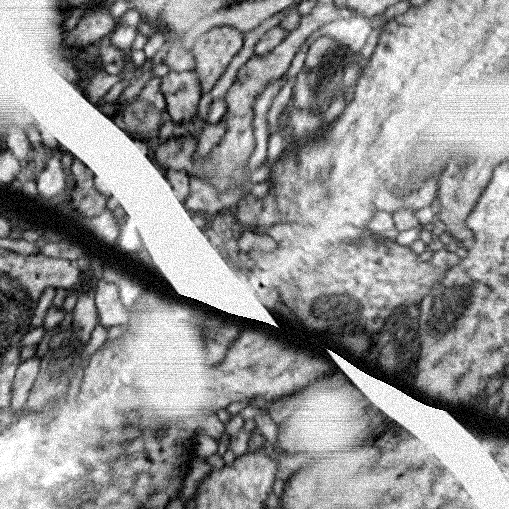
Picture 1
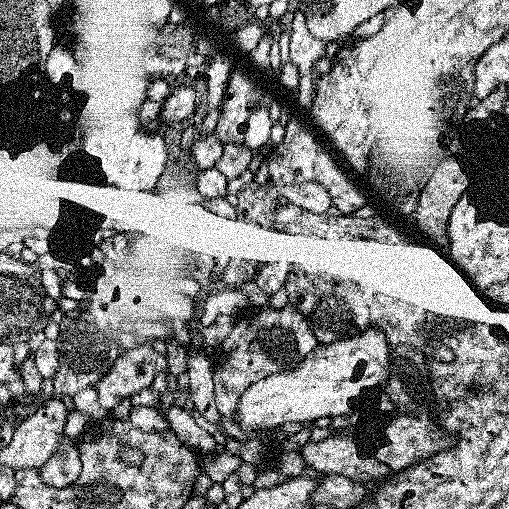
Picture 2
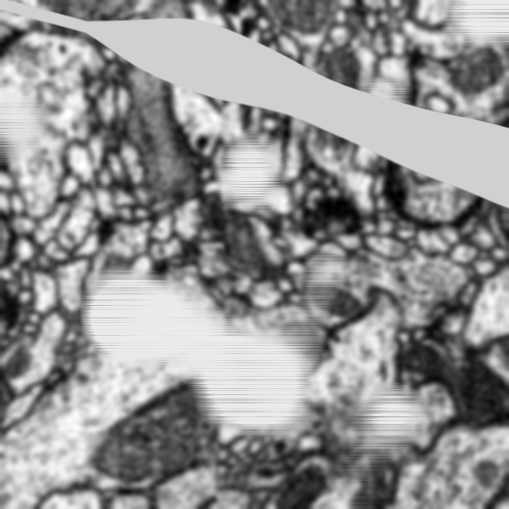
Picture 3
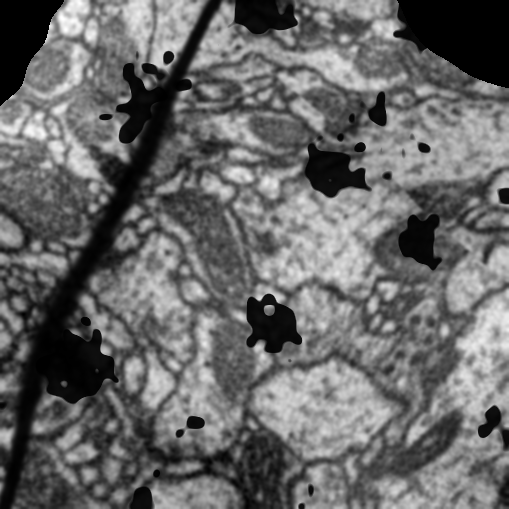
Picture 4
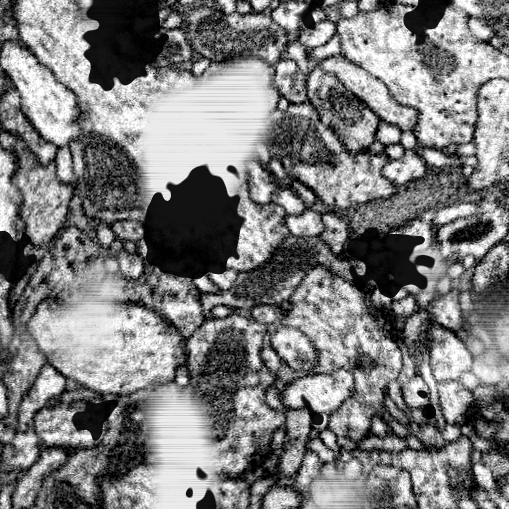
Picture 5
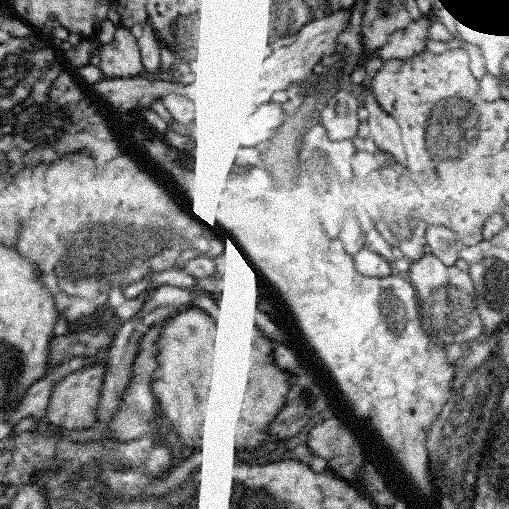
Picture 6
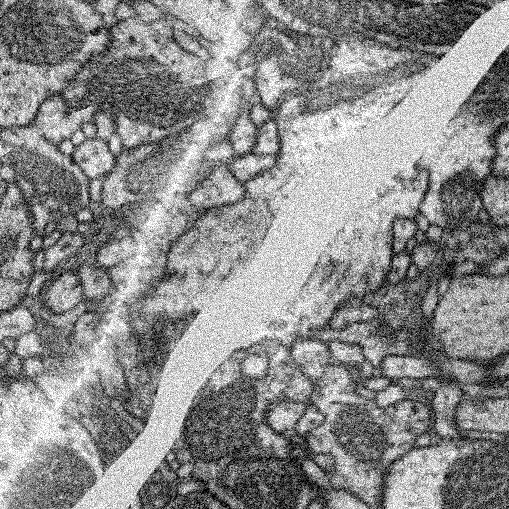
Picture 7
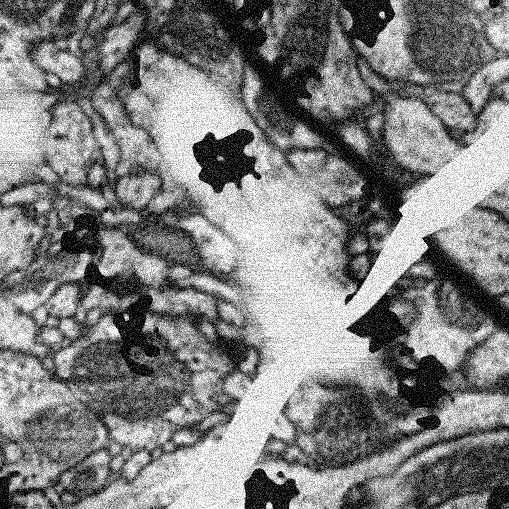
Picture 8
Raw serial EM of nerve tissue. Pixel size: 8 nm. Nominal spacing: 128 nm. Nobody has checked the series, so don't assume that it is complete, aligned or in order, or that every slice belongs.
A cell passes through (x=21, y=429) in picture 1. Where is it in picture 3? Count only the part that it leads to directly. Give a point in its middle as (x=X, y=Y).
(x=434, y=0)

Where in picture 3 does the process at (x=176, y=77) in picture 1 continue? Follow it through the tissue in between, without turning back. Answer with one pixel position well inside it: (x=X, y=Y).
(x=72, y=234)

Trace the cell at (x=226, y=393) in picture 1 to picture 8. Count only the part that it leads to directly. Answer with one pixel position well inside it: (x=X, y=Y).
(x=472, y=241)

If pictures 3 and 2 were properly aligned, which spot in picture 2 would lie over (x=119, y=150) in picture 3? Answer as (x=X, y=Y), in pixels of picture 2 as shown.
(x=143, y=107)

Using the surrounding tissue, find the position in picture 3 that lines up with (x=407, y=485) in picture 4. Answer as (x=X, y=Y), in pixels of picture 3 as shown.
(x=388, y=505)

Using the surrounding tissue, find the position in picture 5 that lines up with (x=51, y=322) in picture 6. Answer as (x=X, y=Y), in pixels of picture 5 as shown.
(x=137, y=467)

